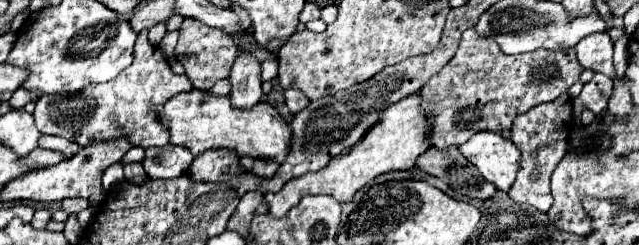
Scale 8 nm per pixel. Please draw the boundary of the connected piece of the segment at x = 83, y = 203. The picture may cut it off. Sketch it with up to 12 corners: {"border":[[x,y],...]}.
{"border":[[67,198],[61,208],[67,214],[79,214],[87,208],[83,198]]}

